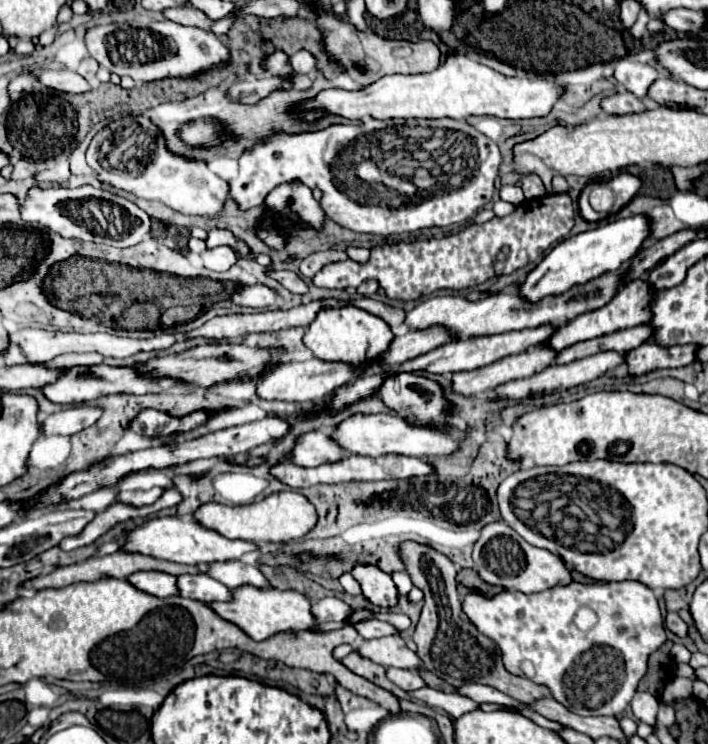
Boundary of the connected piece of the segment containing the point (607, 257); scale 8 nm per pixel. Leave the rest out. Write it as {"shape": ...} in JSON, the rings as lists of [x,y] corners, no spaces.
{"shape":[[[632,215],[626,219],[618,219],[612,223],[604,223],[598,229],[578,233],[570,239],[558,243],[550,255],[542,259],[542,263],[520,283],[518,293],[528,301],[540,301],[546,295],[558,295],[574,285],[584,285],[586,281],[606,273],[618,271],[626,261],[630,261],[642,247],[642,243],[650,237],[650,217],[648,215]]]}

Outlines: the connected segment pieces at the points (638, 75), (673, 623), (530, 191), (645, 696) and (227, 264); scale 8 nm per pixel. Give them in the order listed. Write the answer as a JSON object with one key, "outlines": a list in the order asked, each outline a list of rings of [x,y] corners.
{"outlines":[[[[628,59],[614,61],[614,77],[638,99],[648,95],[648,87],[658,79],[658,71],[646,63],[632,63]]],[[[668,613],[664,621],[666,621],[666,627],[668,627],[674,635],[678,635],[678,637],[686,637],[688,627],[686,627],[686,623],[678,617],[678,613]]],[[[524,175],[522,177],[522,189],[526,193],[526,199],[538,199],[540,195],[544,195],[542,181],[536,175]]],[[[636,691],[636,695],[630,701],[630,707],[632,707],[636,719],[640,719],[642,723],[648,723],[648,725],[654,725],[658,705],[660,705],[660,701],[652,693],[642,693],[642,691]]],[[[222,245],[214,249],[206,249],[206,261],[208,261],[208,269],[212,271],[228,271],[236,263],[236,255],[230,247]]]]}

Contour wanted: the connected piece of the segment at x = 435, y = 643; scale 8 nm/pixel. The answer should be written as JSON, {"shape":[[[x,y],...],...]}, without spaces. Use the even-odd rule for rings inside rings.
{"shape":[[[404,541],[400,543],[400,559],[412,579],[412,585],[424,593],[422,615],[412,639],[418,647],[416,655],[422,659],[428,671],[432,671],[452,687],[460,687],[462,683],[482,683],[526,705],[534,703],[538,697],[550,697],[550,691],[544,685],[534,685],[534,681],[526,677],[514,677],[506,673],[506,669],[502,669],[502,659],[494,641],[482,637],[482,633],[478,633],[478,629],[474,629],[474,625],[466,621],[456,589],[458,567],[446,555],[428,545]]]}

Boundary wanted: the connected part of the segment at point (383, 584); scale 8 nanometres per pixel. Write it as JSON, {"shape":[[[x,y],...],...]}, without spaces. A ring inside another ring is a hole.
{"shape":[[[356,563],[352,569],[354,579],[362,587],[362,595],[372,601],[378,607],[392,607],[396,605],[396,585],[392,577],[384,571],[380,571],[376,565],[370,563]]]}

